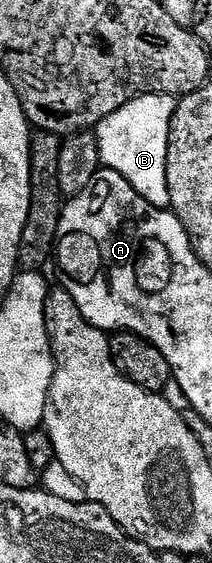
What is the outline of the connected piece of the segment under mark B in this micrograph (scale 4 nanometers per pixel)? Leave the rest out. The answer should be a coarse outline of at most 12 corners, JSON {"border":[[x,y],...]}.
{"border":[[142,94],[95,129],[102,165],[169,204],[178,101]]}

